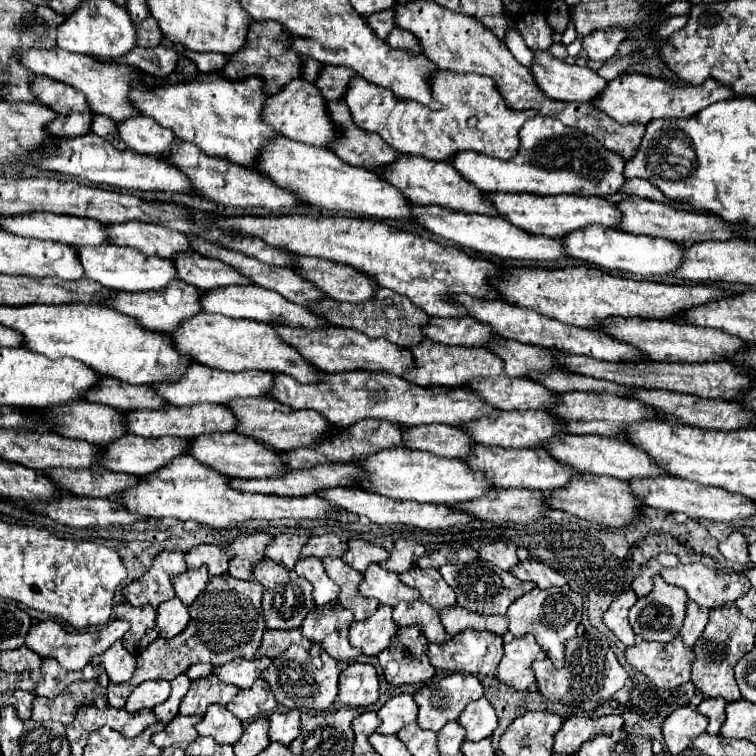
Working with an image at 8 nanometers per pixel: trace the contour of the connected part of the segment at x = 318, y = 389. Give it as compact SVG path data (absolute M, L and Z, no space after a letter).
M364 369L356 373L320 371L318 383L300 383L284 373L274 373L274 377L276 389L272 389L272 399L290 405L292 409L314 409L336 427L348 427L360 419L384 419L404 427L422 423L460 425L496 411L496 407L486 405L478 395L466 389L452 389L452 393L448 393L448 389L424 389L422 385L408 383L402 377L392 377L388 373L364 373Z

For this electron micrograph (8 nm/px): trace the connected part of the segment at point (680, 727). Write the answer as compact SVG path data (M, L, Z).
M678 707L666 717L662 725L662 735L666 739L668 751L672 755L684 753L690 747L692 739L704 733L706 727L708 727L708 717L700 715L696 707Z

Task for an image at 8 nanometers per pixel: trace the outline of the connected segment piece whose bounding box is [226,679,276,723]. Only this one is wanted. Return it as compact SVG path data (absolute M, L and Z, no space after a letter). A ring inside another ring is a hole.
M258 679L252 685L252 689L240 691L238 697L234 697L226 705L226 709L230 709L242 723L256 719L274 707L276 707L276 699L264 679Z

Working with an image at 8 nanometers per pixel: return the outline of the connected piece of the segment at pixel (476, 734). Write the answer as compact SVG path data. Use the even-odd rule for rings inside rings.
M482 697L462 711L458 723L466 729L466 739L480 741L494 733L494 729L498 727L498 717L490 701Z

